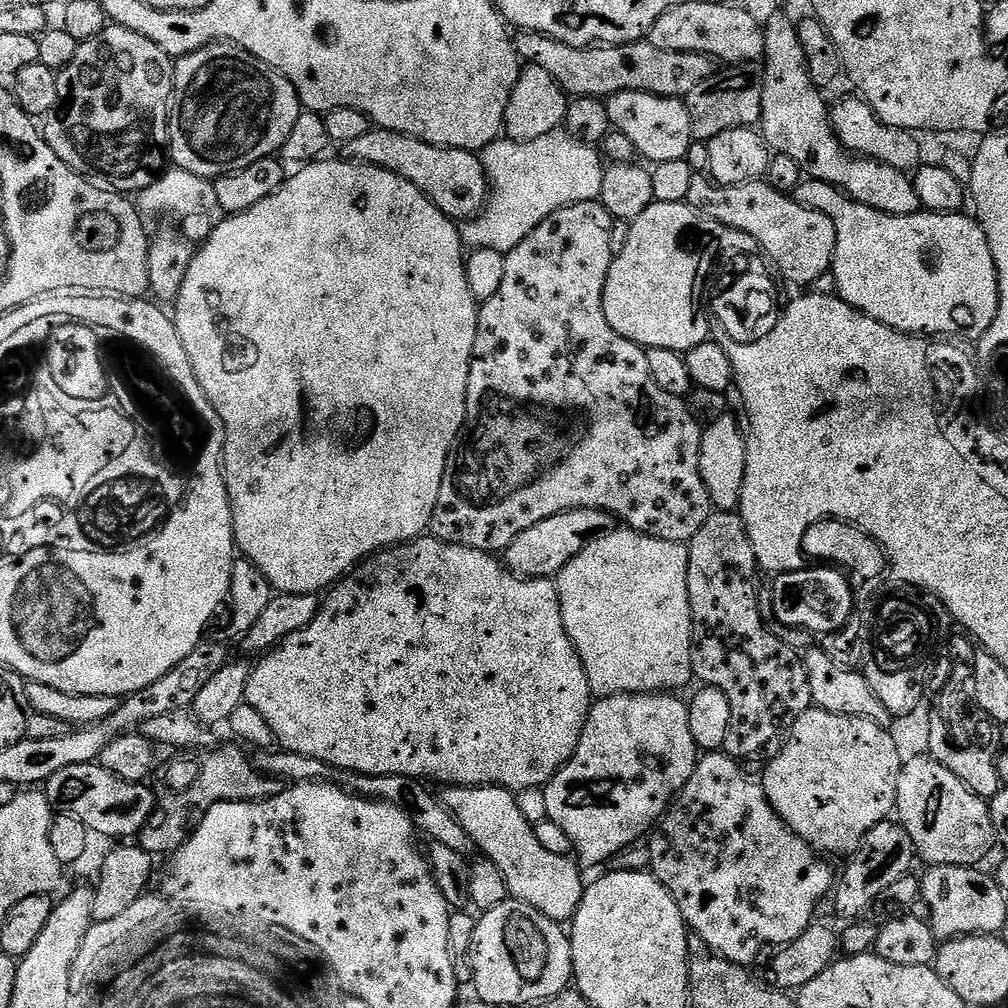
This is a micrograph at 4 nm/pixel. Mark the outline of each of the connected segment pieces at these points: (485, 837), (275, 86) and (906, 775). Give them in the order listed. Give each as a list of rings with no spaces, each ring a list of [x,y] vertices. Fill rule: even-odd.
[[[445,787],[442,803],[466,830],[473,845],[498,866],[506,878],[509,893],[515,899],[534,906],[546,918],[557,922],[571,921],[584,897],[586,880],[580,877],[581,865],[568,856],[550,854],[538,842],[534,825],[522,818],[515,795],[507,788],[453,788]]]
[[[227,42],[207,44],[206,47],[199,48],[196,52],[179,57],[175,61],[172,73],[172,90],[174,99],[170,105],[170,119],[168,121],[168,151],[171,163],[177,168],[190,170],[190,174],[198,174],[210,181],[215,181],[217,176],[225,176],[231,172],[246,170],[246,166],[250,166],[267,156],[276,156],[286,142],[286,138],[290,138],[290,130],[294,130],[294,122],[298,122],[302,111],[302,105],[294,86],[281,72],[276,72],[258,58],[251,56],[245,48],[238,48],[236,45]]]
[[[931,754],[912,756],[903,761],[898,778],[898,794],[896,795],[895,815],[898,822],[910,834],[912,844],[916,847],[917,857],[922,861],[929,860],[929,865],[962,864],[976,866],[988,856],[992,843],[997,843],[996,828],[992,824],[989,801],[983,800],[978,794],[968,789],[960,779],[946,766],[942,766]]]

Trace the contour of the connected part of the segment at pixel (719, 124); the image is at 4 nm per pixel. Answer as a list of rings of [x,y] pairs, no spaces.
[[[744,70],[717,71],[706,82],[702,82],[686,98],[690,110],[690,126],[692,127],[693,141],[707,142],[716,134],[724,130],[735,128],[755,129],[760,123],[762,114],[762,90],[761,81],[756,80]]]

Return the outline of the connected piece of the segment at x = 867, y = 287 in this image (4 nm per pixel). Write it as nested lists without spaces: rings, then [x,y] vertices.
[[[811,178],[801,179],[794,198],[802,206],[826,214],[830,222],[834,222],[836,258],[830,276],[836,279],[835,291],[840,299],[851,308],[899,332],[923,334],[929,338],[963,338],[976,342],[990,330],[1000,305],[998,270],[986,234],[971,215],[921,210],[909,216],[891,216],[859,204],[833,184]]]

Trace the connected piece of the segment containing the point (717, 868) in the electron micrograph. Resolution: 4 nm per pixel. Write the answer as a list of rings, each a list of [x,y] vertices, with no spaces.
[[[722,750],[701,755],[696,761],[694,774],[686,782],[686,786],[680,791],[679,796],[672,801],[668,811],[664,813],[662,819],[651,833],[650,839],[652,841],[648,844],[648,860],[652,863],[650,865],[652,875],[660,881],[663,888],[668,889],[668,893],[674,898],[684,923],[688,925],[689,929],[702,942],[706,942],[706,946],[712,951],[719,952],[721,956],[726,957],[730,962],[748,966],[751,965],[751,960],[755,958],[756,947],[759,944],[785,946],[794,942],[807,930],[808,926],[813,923],[814,917],[812,915],[815,914],[820,899],[827,892],[829,895],[833,891],[834,879],[832,880],[832,868],[827,864],[829,861],[821,858],[815,848],[811,848],[801,836],[794,834],[794,830],[790,830],[790,826],[786,826],[786,822],[782,822],[780,815],[770,806],[763,787],[757,781],[755,784],[740,768],[743,767]]]

